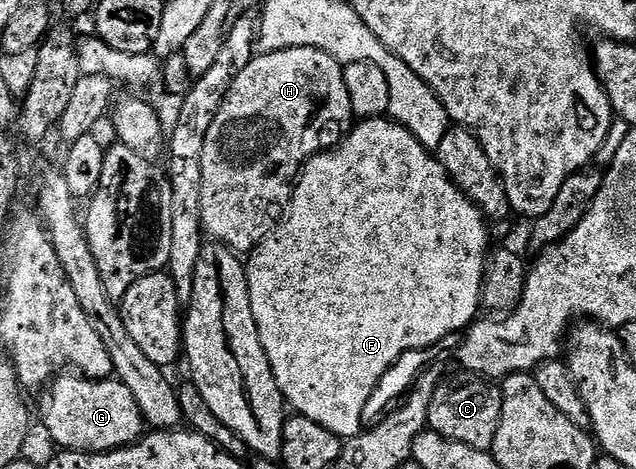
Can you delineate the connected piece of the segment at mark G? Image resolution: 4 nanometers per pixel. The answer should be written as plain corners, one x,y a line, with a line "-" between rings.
63,373
46,388
45,394
47,396
43,399
43,427
51,434
56,448
88,453
116,451
138,443
145,434
145,420
137,401
133,401
133,393
129,393
127,386
114,377
94,380
86,379
78,373

